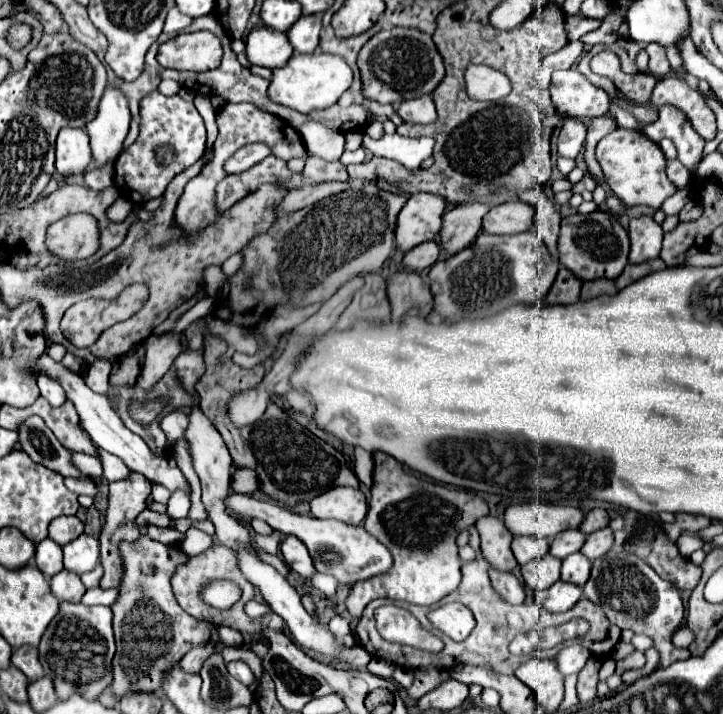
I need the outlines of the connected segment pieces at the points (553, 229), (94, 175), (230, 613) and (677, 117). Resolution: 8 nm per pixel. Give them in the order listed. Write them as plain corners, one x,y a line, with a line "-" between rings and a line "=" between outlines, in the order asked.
524,190
520,192
520,200
528,202
530,206
534,206
536,216
534,216
534,226
540,234
540,238
544,240
544,244
548,246
550,254
554,258
558,258
558,250
556,250
556,240
558,240
558,232
560,232
560,214
554,208
554,204
546,198
546,194
542,190
=
106,164
98,170
90,170
84,174
84,182
86,186
94,188
94,190
102,190
102,188
108,188
114,184
114,166
112,164
=
220,544
210,546
208,550
204,550
202,554
194,556
194,558
190,558
188,564
184,564
184,566
180,566
180,568
176,570
176,574
172,576
172,588
174,588
174,594
176,594
178,604
180,604
190,616
194,616
194,618
198,618
198,620
208,620
208,622
214,622
214,624
218,624
218,626
236,628
236,630
240,630
240,632
250,632
250,634
258,632
258,634
260,634
262,628
272,628
272,630
280,630
280,632
284,630
284,620
282,620
278,614
266,614
266,616
260,618
260,622
254,622
254,620
252,620
252,624
242,624
242,598
240,598
232,608
228,608
228,610
216,610
216,608
208,606
208,604
200,598
200,590
202,590
204,586
208,586
208,582
214,582
214,580
230,580
230,582
238,584
240,590
242,590
242,572
238,570
236,556
234,556
232,550
228,550
228,548
220,546
=
660,106
658,112
660,112
660,118
652,126
646,126
642,132
654,142
660,142
662,138
672,140
672,144
678,150
678,160
686,168
694,168
698,164
702,148
706,144
704,138
700,138
700,134
696,134
696,130
686,118
686,114
678,112
674,106

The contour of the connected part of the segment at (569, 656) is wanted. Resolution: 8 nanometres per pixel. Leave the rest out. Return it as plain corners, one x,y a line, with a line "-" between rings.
572,644
572,646
566,646
562,648
556,656
554,656
554,662
558,666
558,672
562,676
568,676
568,674
576,674
584,668
586,660
592,656
592,652
580,644

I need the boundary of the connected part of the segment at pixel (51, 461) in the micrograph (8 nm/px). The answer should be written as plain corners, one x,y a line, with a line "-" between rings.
40,416
28,418
20,428
20,444
22,450
38,464
44,464
46,468
52,468
60,472
62,476
84,476
76,466
72,464
70,452
58,442
58,438
52,434
52,430
42,422

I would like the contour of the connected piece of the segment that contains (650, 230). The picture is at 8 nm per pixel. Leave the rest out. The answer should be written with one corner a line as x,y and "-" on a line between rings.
650,216
630,218
628,236
630,236
630,262
632,264
658,258
660,246
662,246
662,226
656,224

